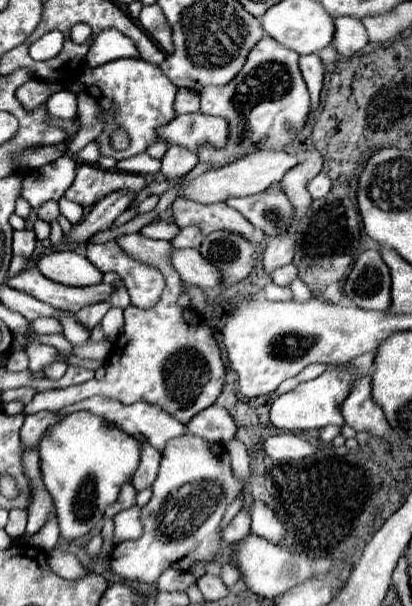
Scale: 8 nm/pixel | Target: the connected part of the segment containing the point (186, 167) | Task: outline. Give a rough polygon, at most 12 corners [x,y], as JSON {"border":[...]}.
{"border":[[171,145],[163,157],[161,173],[169,181],[183,179],[197,155]]}

